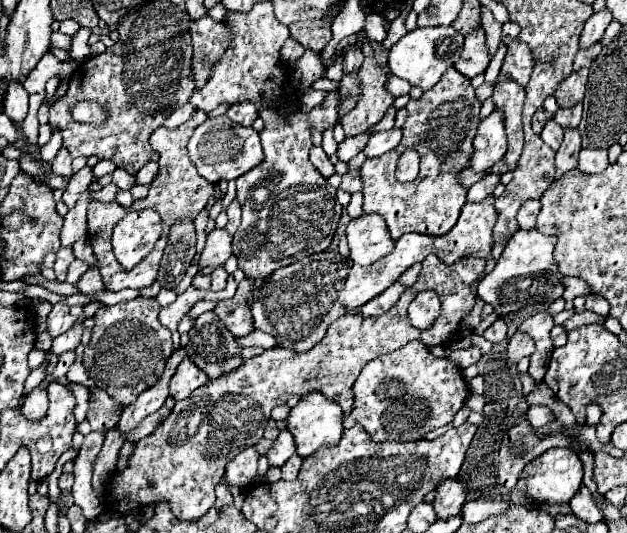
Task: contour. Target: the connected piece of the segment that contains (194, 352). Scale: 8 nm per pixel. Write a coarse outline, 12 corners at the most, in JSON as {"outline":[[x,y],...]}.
{"outline":[[214,311],[188,333],[186,351],[210,379],[244,363],[242,345]]}

